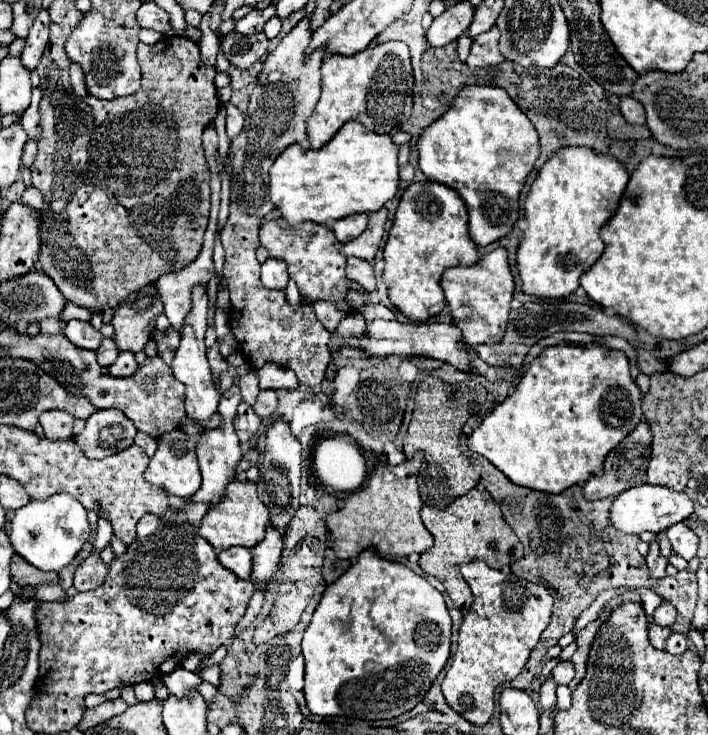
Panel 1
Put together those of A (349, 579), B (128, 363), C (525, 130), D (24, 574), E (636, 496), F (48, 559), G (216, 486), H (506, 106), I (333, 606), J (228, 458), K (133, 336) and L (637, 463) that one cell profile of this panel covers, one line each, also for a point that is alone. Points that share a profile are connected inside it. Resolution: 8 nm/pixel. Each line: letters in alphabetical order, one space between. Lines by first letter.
A I
B
C H
D
E
F
G J
K
L

